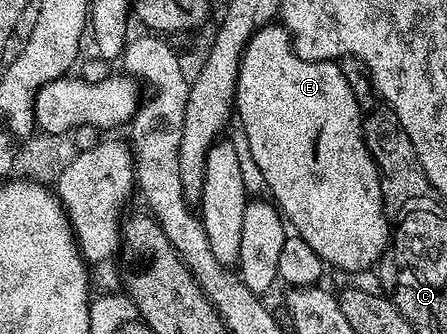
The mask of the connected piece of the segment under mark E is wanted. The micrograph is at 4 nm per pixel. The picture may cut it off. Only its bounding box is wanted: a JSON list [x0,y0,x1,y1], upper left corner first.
[235,25,390,271]

